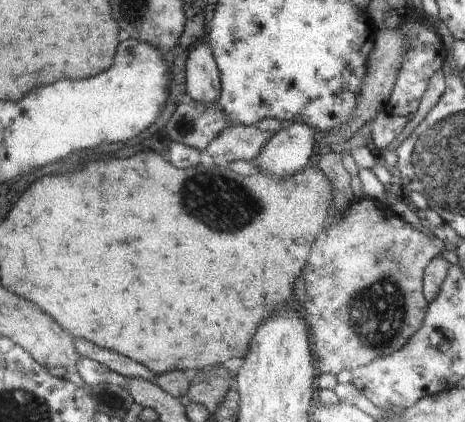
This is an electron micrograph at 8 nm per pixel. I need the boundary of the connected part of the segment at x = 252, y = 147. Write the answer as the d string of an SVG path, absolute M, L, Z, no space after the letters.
M228 123L222 132L209 142L207 151L214 164L219 166L235 160L254 163L259 152L269 141L270 135L271 133L260 131L256 126Z

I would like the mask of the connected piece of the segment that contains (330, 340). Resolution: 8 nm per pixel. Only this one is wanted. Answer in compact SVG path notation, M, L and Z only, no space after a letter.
M369 199L369 200L362 200L361 202L352 202L352 206L348 208L348 210L345 210L344 214L337 215L336 211L332 210L332 215L334 215L337 218L336 224L330 228L329 226L324 232L319 233L317 237L316 244L313 245L312 252L310 253L310 266L306 266L306 274L302 274L302 278L304 278L304 284L305 284L305 294L307 295L307 301L303 304L303 306L306 308L306 314L304 314L304 318L306 318L306 324L311 331L312 338L313 338L313 354L316 358L315 364L317 365L318 372L319 373L330 373L333 375L337 375L339 372L342 372L342 370L352 370L356 369L358 366L364 366L365 364L368 364L374 360L374 358L382 357L384 354L392 354L393 352L396 352L396 350L400 350L404 348L406 344L413 338L413 334L418 332L418 329L421 328L421 326L424 324L425 320L425 314L428 312L428 300L425 298L424 294L424 274L425 269L428 268L428 264L430 261L433 260L434 256L440 255L440 252L442 252L444 248L444 243L440 239L434 237L434 240L430 238L430 235L424 234L424 232L420 232L416 228L412 227L409 223L406 223L403 219L401 219L398 215L396 215L395 211L389 207L386 204L381 204L378 201Z

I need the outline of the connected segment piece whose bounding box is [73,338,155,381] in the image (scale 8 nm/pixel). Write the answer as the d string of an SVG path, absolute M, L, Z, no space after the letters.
M73 339L83 358L90 358L90 360L99 362L106 366L106 368L129 379L143 378L144 380L154 381L155 374L143 364L132 360L132 358L122 356L117 352L105 348L100 348L96 344L92 344L92 342L86 342L86 340Z

